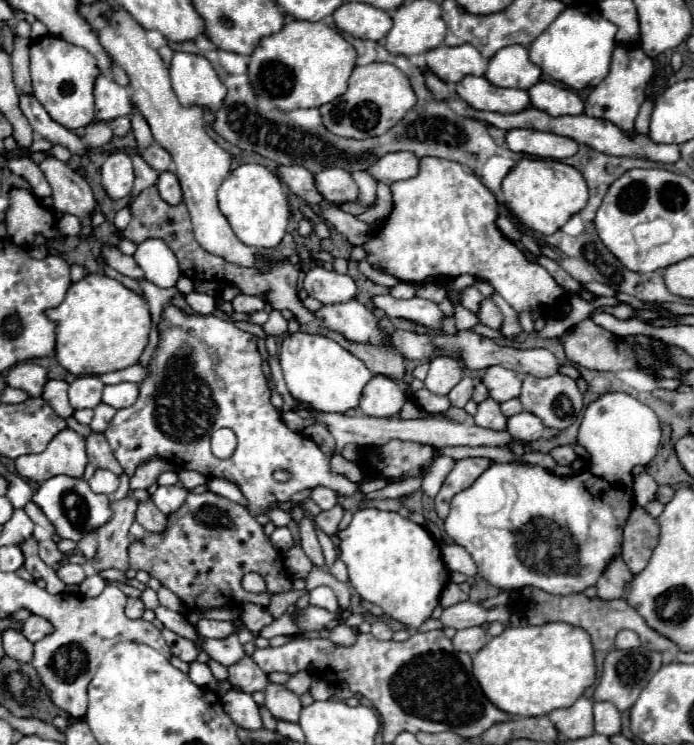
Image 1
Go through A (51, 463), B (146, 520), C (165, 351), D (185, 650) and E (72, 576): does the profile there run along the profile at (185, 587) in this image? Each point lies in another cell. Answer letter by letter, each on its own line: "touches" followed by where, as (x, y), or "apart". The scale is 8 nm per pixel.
A: apart
B: touches (163, 530)
C: touches (249, 513)
D: apart
E: apart

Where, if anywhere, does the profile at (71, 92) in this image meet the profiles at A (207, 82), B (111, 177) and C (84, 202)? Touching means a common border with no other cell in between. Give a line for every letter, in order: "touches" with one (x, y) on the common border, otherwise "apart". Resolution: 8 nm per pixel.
A: apart
B: apart
C: apart

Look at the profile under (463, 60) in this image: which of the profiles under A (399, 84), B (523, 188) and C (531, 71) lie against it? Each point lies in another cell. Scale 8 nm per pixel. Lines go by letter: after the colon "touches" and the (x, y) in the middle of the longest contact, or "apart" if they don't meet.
A: apart
B: apart
C: touches (486, 67)

